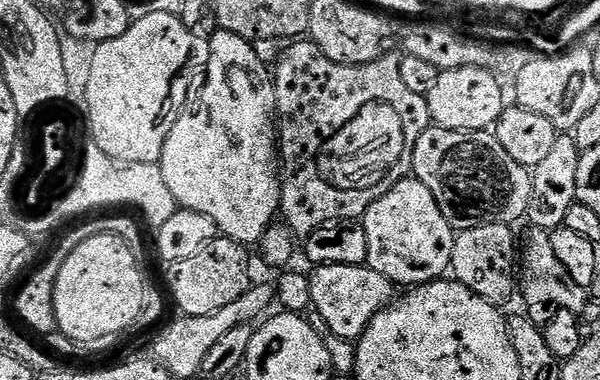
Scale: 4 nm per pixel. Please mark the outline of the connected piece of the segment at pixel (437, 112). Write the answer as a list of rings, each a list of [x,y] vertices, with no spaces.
[[[462,68],[441,71],[434,90],[426,97],[428,102],[428,114],[431,123],[437,128],[446,130],[458,130],[459,132],[483,132],[491,129],[497,118],[504,113],[506,101],[504,92],[500,89],[498,81],[492,77],[493,73],[487,68]]]

